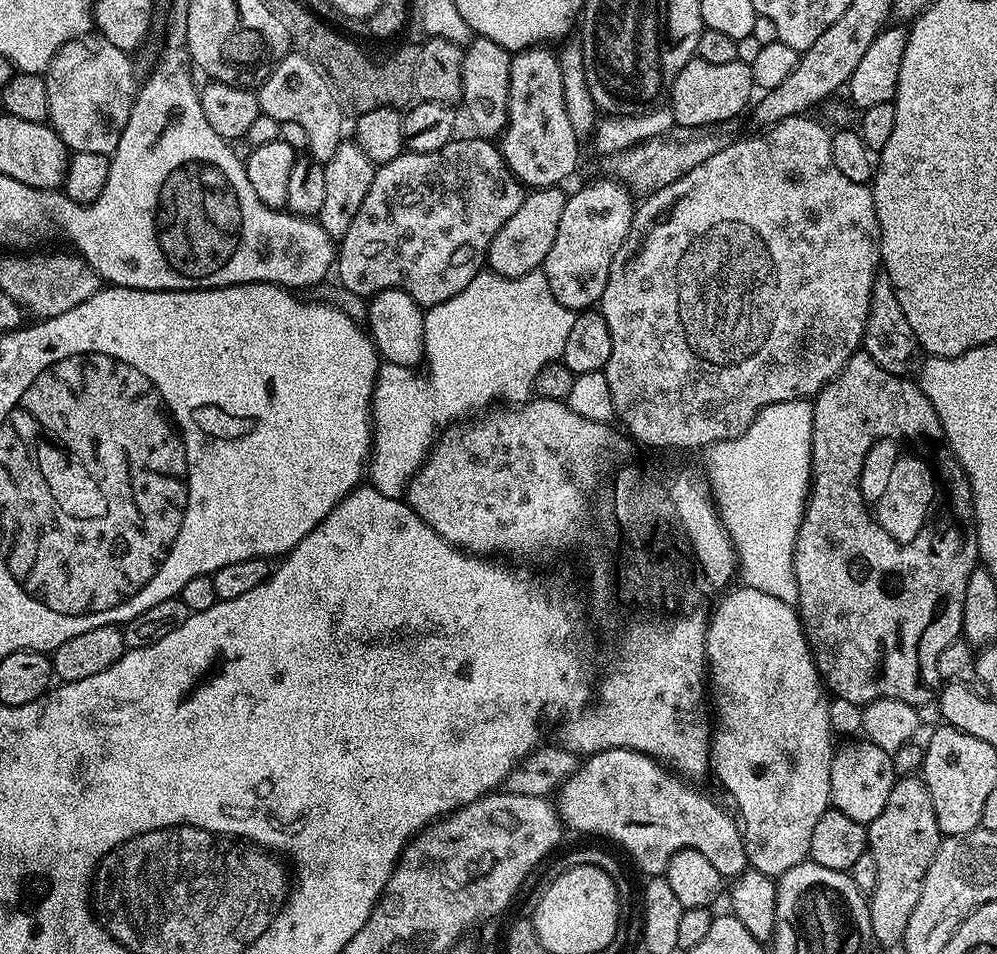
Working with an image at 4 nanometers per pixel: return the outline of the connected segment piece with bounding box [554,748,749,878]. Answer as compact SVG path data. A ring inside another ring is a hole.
M607 748L587 757L576 773L561 784L554 796L556 811L560 813L565 829L605 836L632 855L632 860L645 872L645 877L659 877L666 870L670 858L678 850L698 850L714 865L721 878L741 876L749 867L744 849L744 834L737 817L727 812L716 800L695 788L695 783L681 778L646 754L629 748Z

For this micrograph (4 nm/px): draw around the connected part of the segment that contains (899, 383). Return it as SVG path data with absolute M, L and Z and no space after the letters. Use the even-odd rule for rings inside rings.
M863 350L856 352L849 358L844 369L840 371L840 375L834 377L834 379L815 396L811 401L811 405L812 483L808 489L808 498L804 505L804 517L800 520L800 529L796 535L796 545L794 546L792 561L794 562L794 578L798 582L798 598L796 599L798 615L801 624L804 625L804 636L808 639L808 648L812 651L812 660L816 663L816 669L820 671L820 678L825 689L827 689L827 691L837 700L845 700L851 704L863 706L870 702L874 702L878 698L898 698L907 704L923 706L927 700L935 701L937 699L938 689L942 684L940 675L938 674L938 654L942 654L942 650L946 650L946 646L950 646L950 642L954 642L961 635L962 602L966 602L966 582L970 578L972 571L978 566L980 547L976 544L976 525L974 523L974 513L972 511L972 487L968 481L968 476L962 470L960 463L956 461L956 455L948 449L948 442L944 438L944 431L940 425L938 414L934 410L930 398L926 398L926 394L920 388L919 383L908 376L890 374L890 370L882 370L882 366L878 366L878 362L874 362L870 359L867 352Z

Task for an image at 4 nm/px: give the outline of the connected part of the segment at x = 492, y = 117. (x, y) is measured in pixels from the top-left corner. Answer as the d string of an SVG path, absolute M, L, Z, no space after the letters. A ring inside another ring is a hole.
M476 36L472 43L464 48L462 58L462 90L464 98L462 108L468 111L472 124L476 127L475 135L480 138L496 138L503 133L508 124L508 91L510 90L510 66L513 53L507 48L498 46L498 42L490 42L490 38Z

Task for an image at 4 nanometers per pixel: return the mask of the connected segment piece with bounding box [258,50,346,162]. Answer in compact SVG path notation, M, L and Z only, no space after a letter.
M298 50L289 51L273 66L265 80L259 81L258 95L263 115L272 116L280 122L298 122L298 126L304 127L308 139L307 151L312 159L323 162L334 158L334 150L338 150L345 139L346 113L336 101L336 93L327 76L316 67L313 60Z

